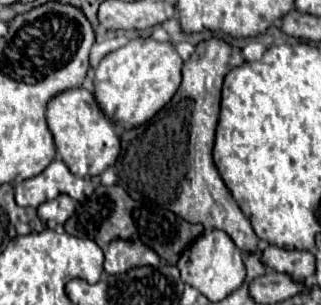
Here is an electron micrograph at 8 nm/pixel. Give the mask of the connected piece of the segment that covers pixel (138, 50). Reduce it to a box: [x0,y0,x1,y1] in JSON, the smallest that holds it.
[93,37,183,129]

